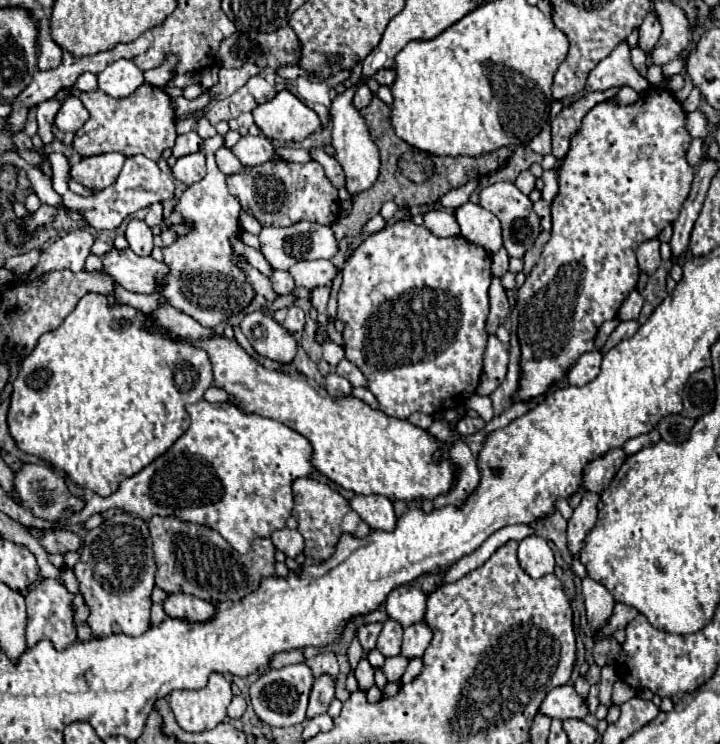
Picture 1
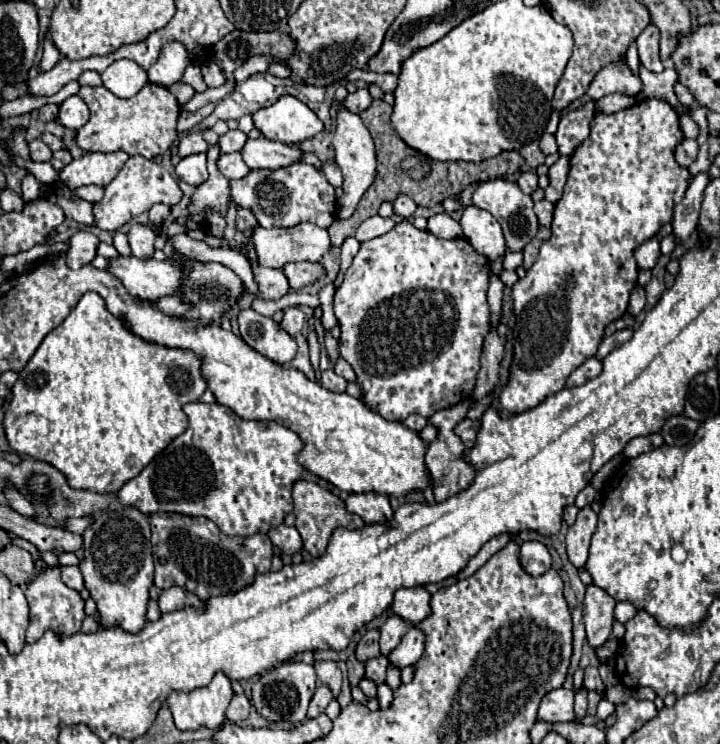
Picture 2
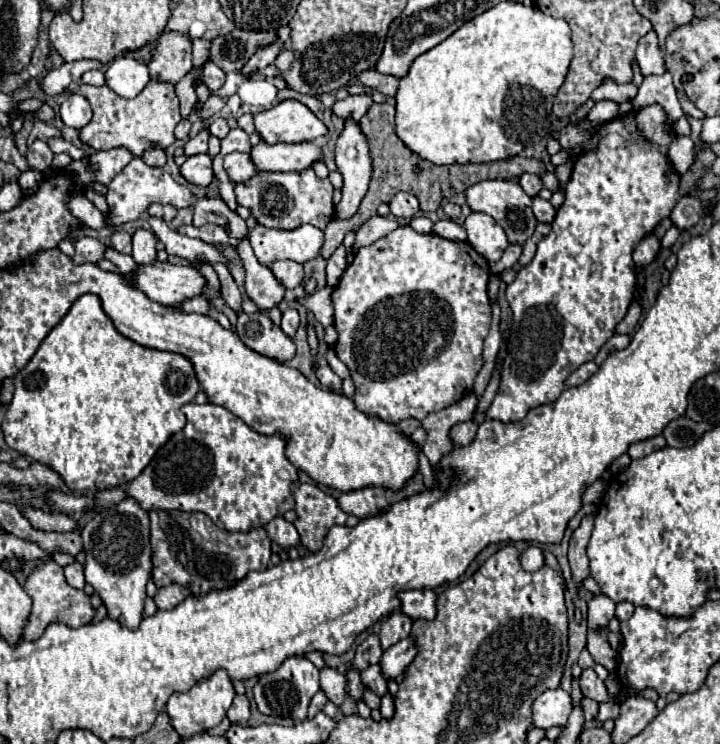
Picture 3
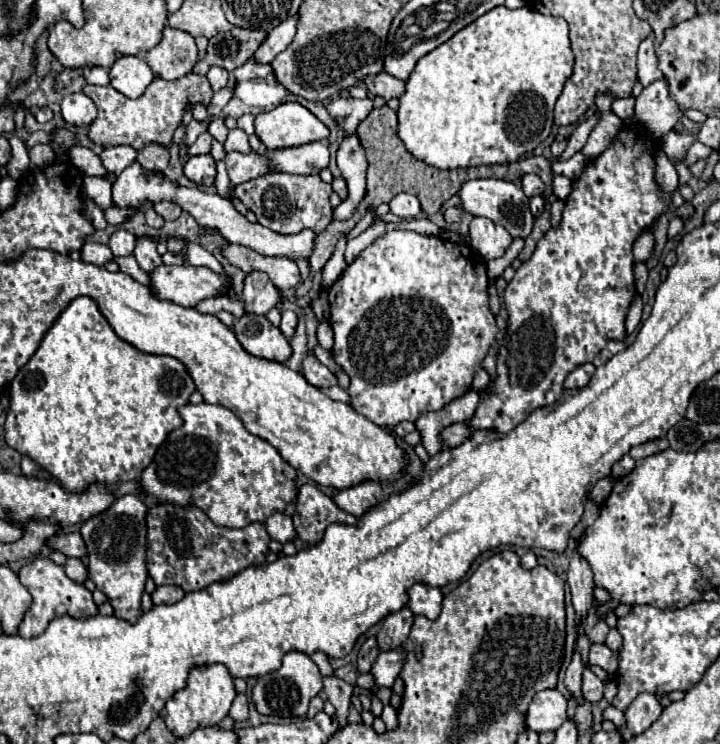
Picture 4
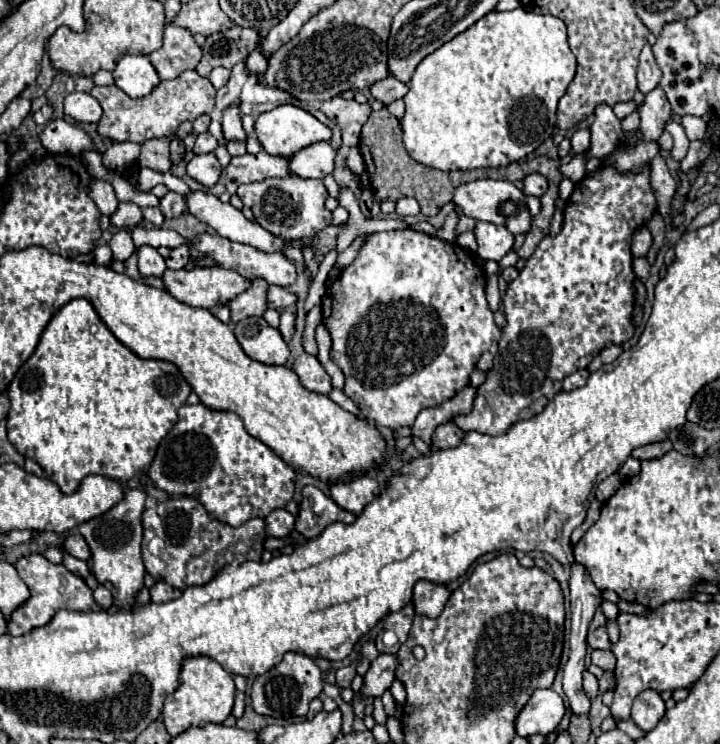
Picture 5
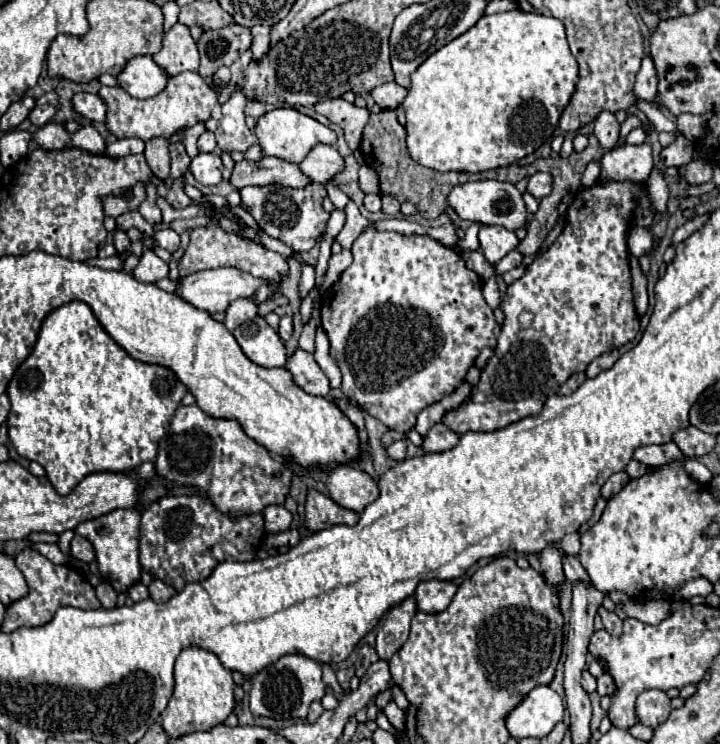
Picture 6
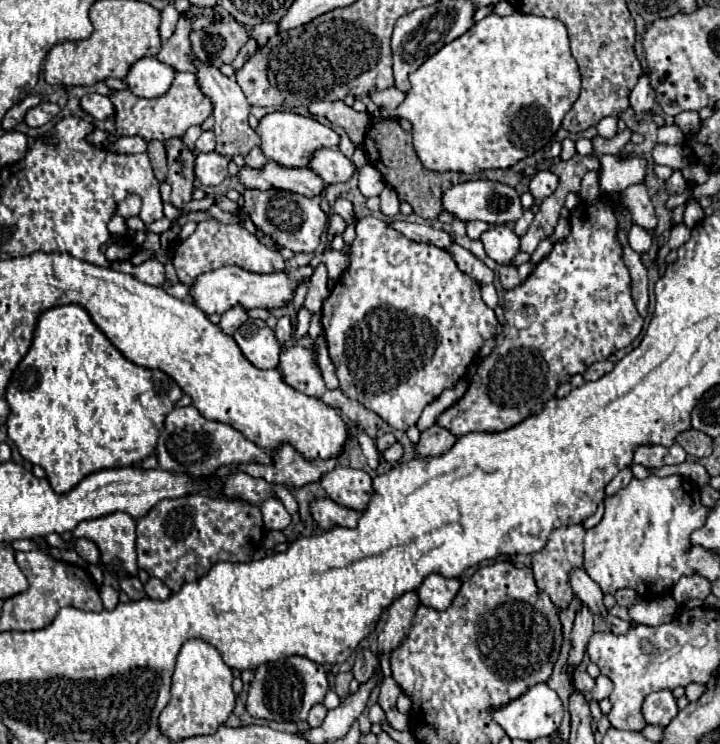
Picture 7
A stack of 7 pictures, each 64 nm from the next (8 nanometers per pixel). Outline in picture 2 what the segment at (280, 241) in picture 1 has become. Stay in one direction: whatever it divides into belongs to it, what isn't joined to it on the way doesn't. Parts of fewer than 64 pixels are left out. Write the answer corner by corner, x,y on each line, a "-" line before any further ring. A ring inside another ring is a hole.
302,222
292,228
262,228
260,226
252,238
260,258
260,266
270,266
270,268
282,268
288,262
302,262
302,260
316,262
332,248
328,230
310,222

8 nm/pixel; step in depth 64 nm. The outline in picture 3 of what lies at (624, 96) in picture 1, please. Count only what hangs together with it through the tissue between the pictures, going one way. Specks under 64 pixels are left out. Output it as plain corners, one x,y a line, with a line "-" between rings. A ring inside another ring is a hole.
600,100
590,110
588,118
592,120
592,126
596,126
596,124
602,124
604,120
612,120
612,116
616,116
616,114
618,114
618,102
614,102
614,100

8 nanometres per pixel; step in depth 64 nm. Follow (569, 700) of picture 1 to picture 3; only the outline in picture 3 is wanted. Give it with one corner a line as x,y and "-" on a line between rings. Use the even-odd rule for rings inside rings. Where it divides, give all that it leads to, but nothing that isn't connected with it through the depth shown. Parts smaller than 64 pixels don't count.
562,688
546,690
534,702
534,726
550,728
564,726
572,712
572,698

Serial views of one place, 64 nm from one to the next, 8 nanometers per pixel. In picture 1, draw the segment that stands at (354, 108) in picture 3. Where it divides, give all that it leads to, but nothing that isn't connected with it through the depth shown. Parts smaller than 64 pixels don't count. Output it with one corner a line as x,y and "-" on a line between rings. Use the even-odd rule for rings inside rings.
364,84
364,86
360,86
358,90
356,90
356,96
354,96
354,106
358,108
358,110
362,110
362,108
366,108
368,104
370,104
370,100
372,100
372,92
370,92
370,88

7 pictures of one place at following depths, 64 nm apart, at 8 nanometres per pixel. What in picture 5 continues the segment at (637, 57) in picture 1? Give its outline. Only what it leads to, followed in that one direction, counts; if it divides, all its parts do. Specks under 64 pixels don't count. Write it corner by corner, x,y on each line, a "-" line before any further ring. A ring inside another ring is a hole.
656,86
644,96
642,106
638,106
638,114
640,114
640,132
646,142
656,142
664,132
666,124
672,122
674,116
672,106
660,86

